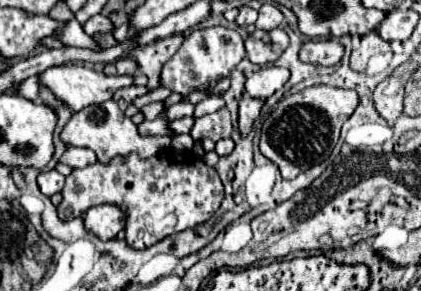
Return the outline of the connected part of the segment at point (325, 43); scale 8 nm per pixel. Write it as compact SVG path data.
M323 39L323 41L305 41L299 59L317 67L331 67L337 65L343 57L343 47L337 39Z

